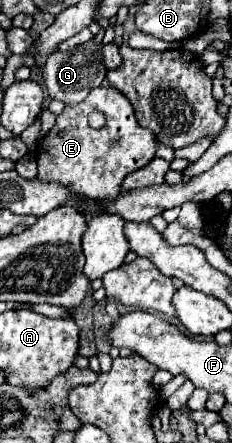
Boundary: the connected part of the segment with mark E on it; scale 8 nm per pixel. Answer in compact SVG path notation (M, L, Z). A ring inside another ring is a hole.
M101 85L91 89L85 101L77 105L67 105L65 111L56 118L53 129L43 139L37 153L37 179L47 183L57 181L69 191L85 197L113 201L121 191L123 177L147 165L155 157L155 145L155 135L137 123L127 97L123 97L117 89ZM95 109L105 113L107 119L105 127L101 129L91 129L87 123L87 115Z

